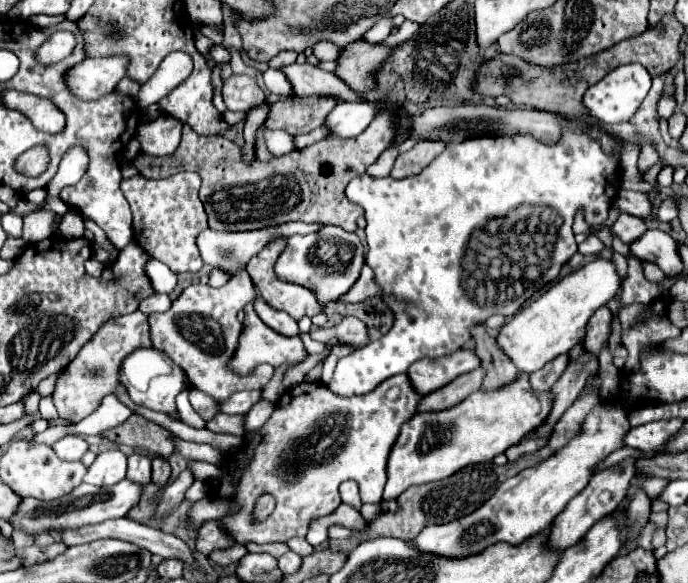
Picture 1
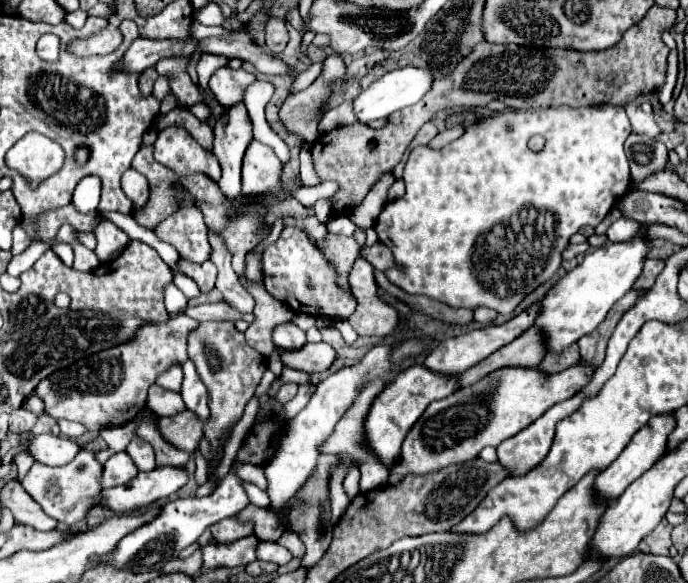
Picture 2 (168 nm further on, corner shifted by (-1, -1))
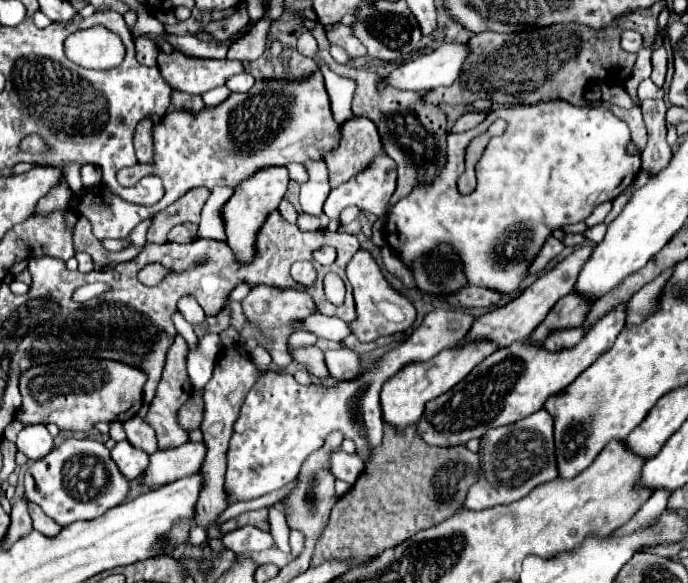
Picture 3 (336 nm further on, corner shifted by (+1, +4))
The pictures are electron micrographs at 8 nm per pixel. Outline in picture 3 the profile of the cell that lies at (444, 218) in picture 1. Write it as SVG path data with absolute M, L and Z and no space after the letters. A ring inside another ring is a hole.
M548 100L548 102L538 102L538 104L517 104L512 105L512 107L513 106L516 106L516 108L510 108L510 106L494 108L488 112L486 120L480 122L476 128L472 128L472 130L468 130L468 132L462 132L462 134L450 134L448 140L446 140L446 162L444 162L444 166L440 168L440 172L438 172L430 182L416 182L414 188L412 188L412 192L410 192L408 196L404 196L402 200L398 200L396 206L390 208L388 218L386 218L386 222L384 222L384 240L386 240L388 246L394 250L394 254L404 262L404 266L412 268L412 264L414 264L418 258L430 254L438 244L446 242L446 244L454 246L454 250L456 250L456 254L458 254L458 258L460 258L460 264L462 264L464 278L466 278L466 284L468 284L468 286L482 286L482 288L490 288L490 290L496 290L496 292L508 296L508 294L516 292L516 290L520 288L520 284L528 278L530 264L534 262L534 258L536 258L538 252L542 250L544 240L548 240L548 236L552 236L554 230L558 230L558 228L562 228L562 226L566 226L566 224L572 224L572 222L582 222L582 220L586 220L586 218L592 214L592 210L598 206L598 202L602 204L602 202L606 202L606 200L614 200L614 198L616 198L624 188L628 188L628 186L632 184L632 180L638 176L638 172L640 172L640 158L638 158L638 156L630 156L630 154L626 152L626 146L628 146L628 142L630 142L630 130L628 130L628 126L626 126L626 122L620 120L618 116L614 116L606 106L576 108L576 106L572 106L570 102L566 102L566 100ZM496 118L504 118L504 120L508 122L508 128L506 128L506 132L504 132L502 136L490 138L486 150L482 152L480 160L476 162L476 180L478 180L478 186L476 186L476 190L474 190L472 194L466 194L466 196L464 196L464 194L458 192L456 180L460 178L460 174L464 174L464 168L466 168L466 148L468 148L470 140L476 138L476 136L480 136L480 134L484 134L484 132L488 130L488 126L490 126Z

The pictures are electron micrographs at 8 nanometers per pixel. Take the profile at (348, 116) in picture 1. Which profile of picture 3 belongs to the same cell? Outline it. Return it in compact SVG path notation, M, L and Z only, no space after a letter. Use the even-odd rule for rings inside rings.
M442 44L438 50L392 70L388 76L384 76L380 86L394 86L398 90L412 92L448 86L458 78L464 56L468 56L468 48L464 44Z

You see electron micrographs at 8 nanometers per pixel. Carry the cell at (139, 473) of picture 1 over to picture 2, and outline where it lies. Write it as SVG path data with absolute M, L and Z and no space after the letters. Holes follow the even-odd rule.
M134 437L128 443L126 453L134 459L134 463L136 463L136 467L140 471L152 471L156 467L156 463L154 463L154 449L150 447L148 441L144 441L140 437Z

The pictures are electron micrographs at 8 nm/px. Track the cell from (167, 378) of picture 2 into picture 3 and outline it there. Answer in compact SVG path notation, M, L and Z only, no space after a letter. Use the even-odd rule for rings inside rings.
M178 334L174 338L174 344L170 346L170 350L166 354L166 366L164 366L164 372L162 372L162 380L160 380L160 384L156 388L156 396L154 396L154 400L150 404L150 410L148 410L146 418L144 418L154 428L154 432L156 432L158 450L178 448L178 446L182 446L182 444L188 442L188 434L176 422L178 408L188 400L188 396L192 392L192 386L190 386L190 380L188 380L188 374L186 374L186 352L188 352L188 344Z

